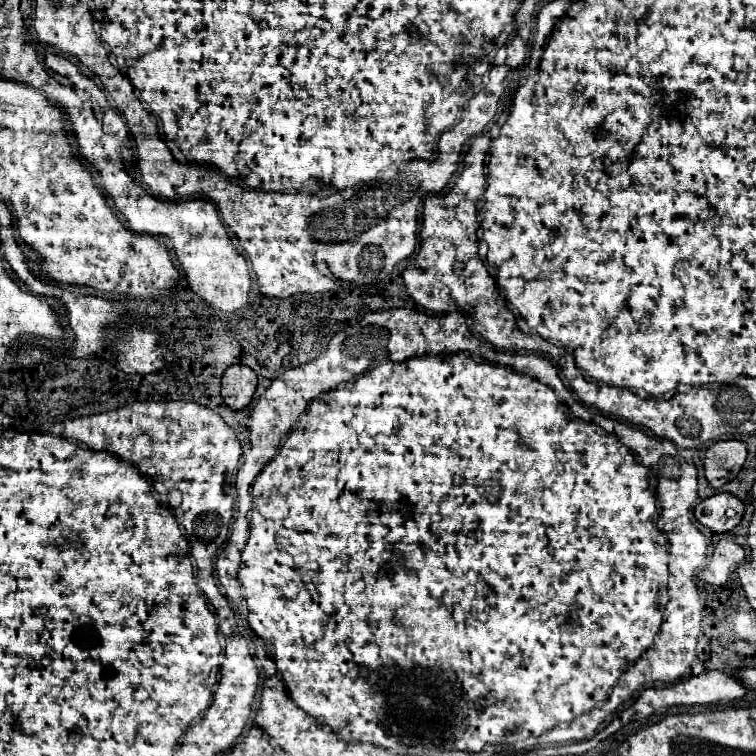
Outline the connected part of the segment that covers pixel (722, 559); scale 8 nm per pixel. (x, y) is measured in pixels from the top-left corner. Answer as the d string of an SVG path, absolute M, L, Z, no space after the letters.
M721 540L715 546L711 564L699 572L699 578L707 584L723 586L729 580L729 574L743 562L745 562L745 550L731 540Z

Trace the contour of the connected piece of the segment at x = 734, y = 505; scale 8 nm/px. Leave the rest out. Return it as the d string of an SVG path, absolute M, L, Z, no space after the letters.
M719 492L695 506L695 518L713 532L733 530L745 512L745 504L731 492Z

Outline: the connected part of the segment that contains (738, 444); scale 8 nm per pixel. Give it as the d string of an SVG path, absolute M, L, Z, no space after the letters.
M719 440L707 450L705 476L713 488L721 488L733 480L747 458L747 444L743 440Z

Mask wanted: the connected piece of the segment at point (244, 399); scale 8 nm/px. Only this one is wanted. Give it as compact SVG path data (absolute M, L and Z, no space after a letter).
M233 364L221 378L221 396L233 410L243 410L257 388L257 374L245 364Z

